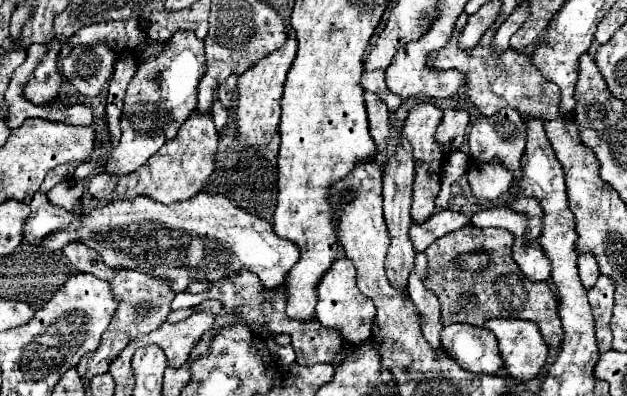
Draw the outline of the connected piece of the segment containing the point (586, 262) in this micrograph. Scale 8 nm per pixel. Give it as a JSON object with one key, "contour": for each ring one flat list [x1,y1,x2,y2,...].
{"contour":[[582,254,578,256,578,274,580,274,580,280,582,280,582,286,586,290,590,290,598,276,600,276,600,268,598,268,598,262,594,260,592,254]]}

